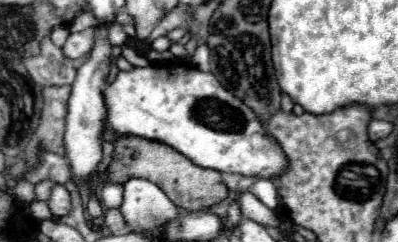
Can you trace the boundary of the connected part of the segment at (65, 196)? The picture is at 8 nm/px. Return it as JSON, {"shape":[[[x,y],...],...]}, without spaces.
{"shape":[[[56,184],[56,186],[54,186],[52,196],[50,196],[48,204],[50,204],[52,214],[54,214],[54,216],[58,216],[58,218],[60,218],[60,216],[68,216],[68,214],[72,212],[70,192],[68,192],[64,186],[60,186],[60,184]]]}

